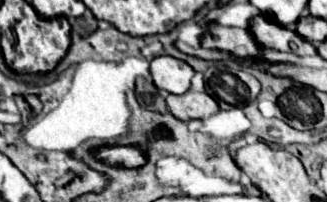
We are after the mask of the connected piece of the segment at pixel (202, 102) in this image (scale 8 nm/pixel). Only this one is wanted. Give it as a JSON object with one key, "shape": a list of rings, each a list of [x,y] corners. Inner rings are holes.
{"shape":[[[187,91],[183,95],[167,95],[167,107],[181,121],[207,119],[219,111],[219,105],[213,97],[197,91]]]}

